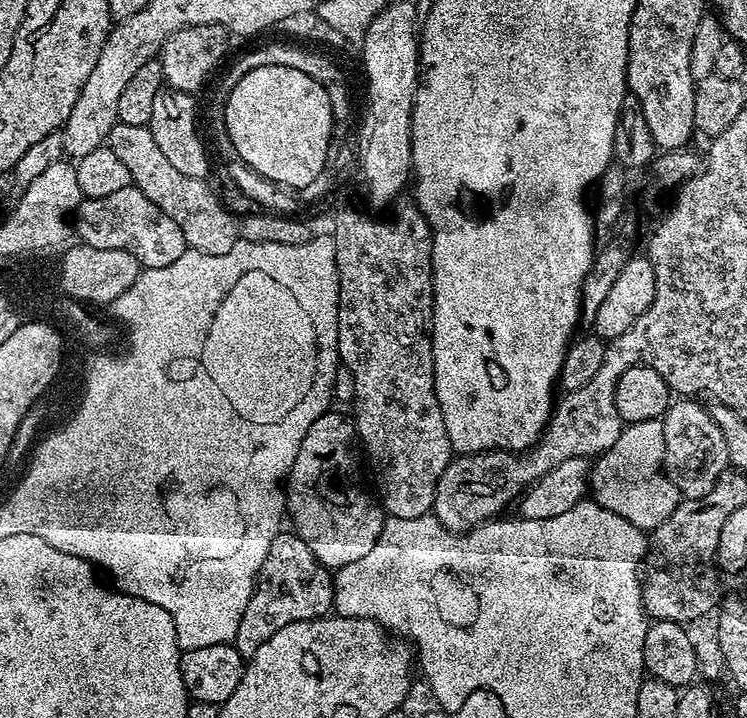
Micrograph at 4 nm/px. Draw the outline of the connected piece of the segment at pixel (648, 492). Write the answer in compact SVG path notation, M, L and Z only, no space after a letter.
M660 420L625 425L610 450L595 459L590 492L596 503L645 530L665 521L681 502L681 494L664 469L665 436Z

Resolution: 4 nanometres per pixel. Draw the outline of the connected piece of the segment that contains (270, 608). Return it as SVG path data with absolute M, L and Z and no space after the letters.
M295 531L277 532L256 574L256 586L242 614L242 622L238 622L238 634L234 641L238 654L250 658L258 646L270 638L270 634L278 634L278 630L282 630L282 626L290 626L290 622L317 620L319 616L329 615L333 611L332 587L333 573L322 562L318 562L318 558L314 558L310 546L306 546L306 542L302 542Z

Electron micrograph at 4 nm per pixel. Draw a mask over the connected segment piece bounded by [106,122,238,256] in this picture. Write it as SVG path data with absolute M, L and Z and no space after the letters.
M116 123L110 130L106 146L114 150L118 158L122 158L126 170L130 170L132 184L154 206L158 206L182 230L185 245L198 254L230 254L230 250L238 242L236 235L237 217L226 210L221 202L217 189L208 185L207 179L190 178L190 174L182 174L162 154L158 142L154 142L154 134L150 129L142 126L126 126Z

